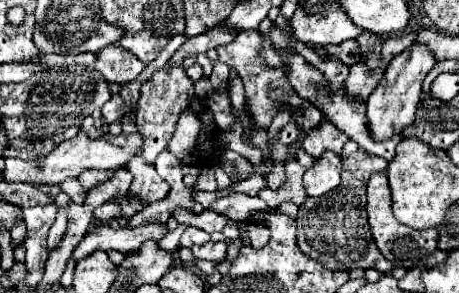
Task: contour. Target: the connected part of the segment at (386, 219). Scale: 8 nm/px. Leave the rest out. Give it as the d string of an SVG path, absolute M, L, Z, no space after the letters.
M375 173L369 183L367 183L367 215L369 215L369 225L371 225L371 233L375 237L375 243L379 247L379 251L393 263L393 265L401 265L405 269L415 267L423 257L431 255L433 251L437 251L439 245L439 237L435 229L427 229L427 231L415 231L403 223L399 223L393 217L391 211L391 191L389 191L389 183L387 183L387 175L385 173Z

